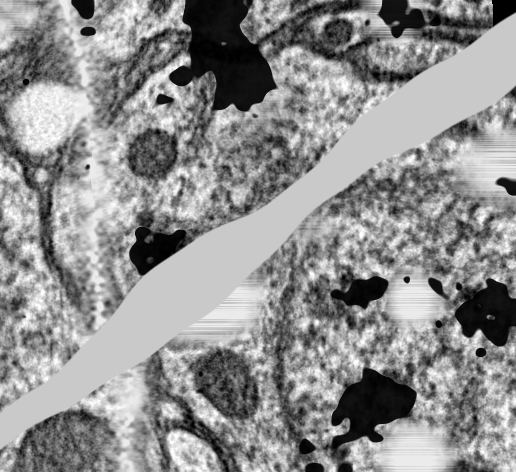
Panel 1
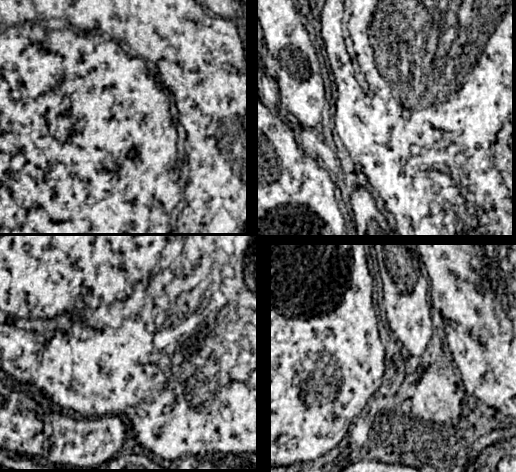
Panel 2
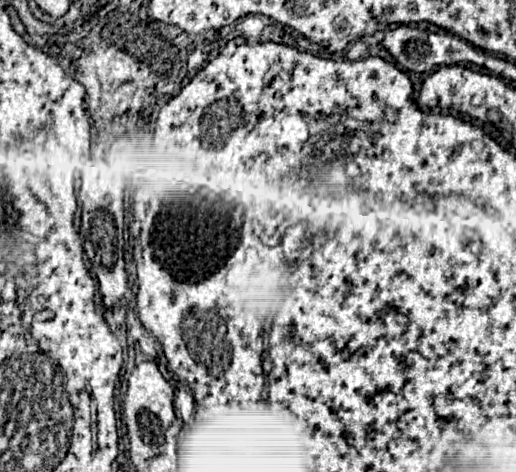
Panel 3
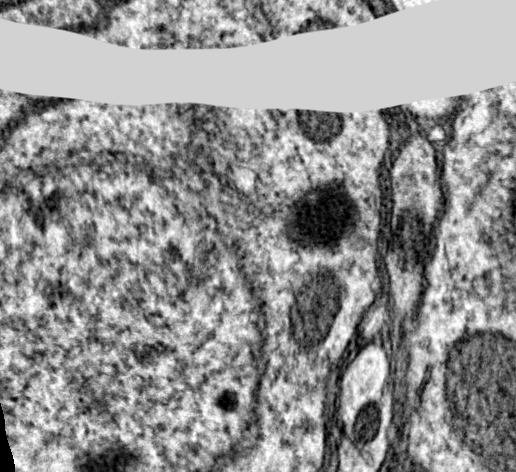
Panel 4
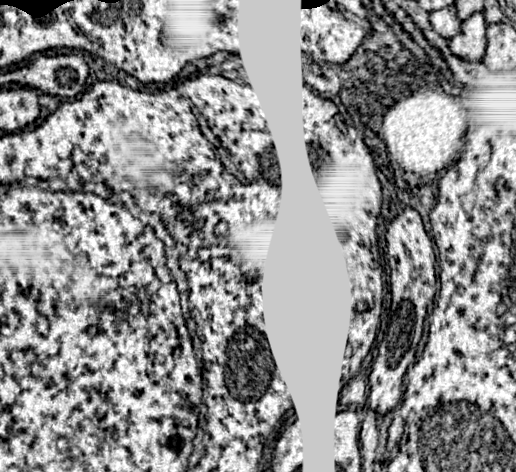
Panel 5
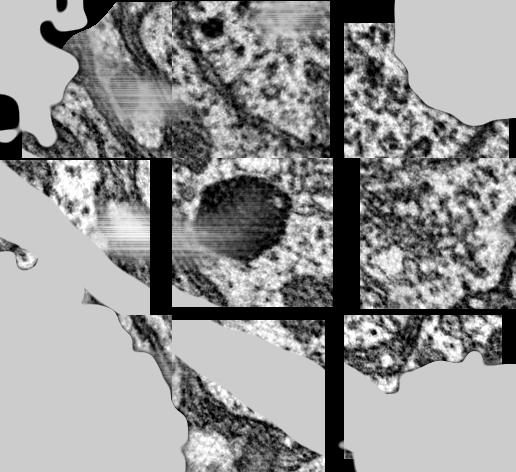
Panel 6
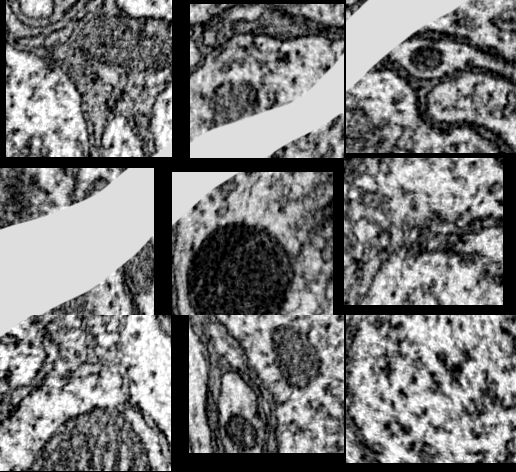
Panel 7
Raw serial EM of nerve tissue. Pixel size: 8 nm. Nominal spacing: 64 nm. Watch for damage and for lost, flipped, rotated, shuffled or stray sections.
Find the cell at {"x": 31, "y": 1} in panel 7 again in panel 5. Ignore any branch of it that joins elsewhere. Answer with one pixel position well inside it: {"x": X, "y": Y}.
{"x": 505, "y": 50}

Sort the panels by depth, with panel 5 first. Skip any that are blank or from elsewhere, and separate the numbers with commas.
5, 1, 4, 6, 3, 2, 7

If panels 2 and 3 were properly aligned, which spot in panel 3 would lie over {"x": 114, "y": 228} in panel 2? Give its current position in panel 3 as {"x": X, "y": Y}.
{"x": 352, "y": 294}

